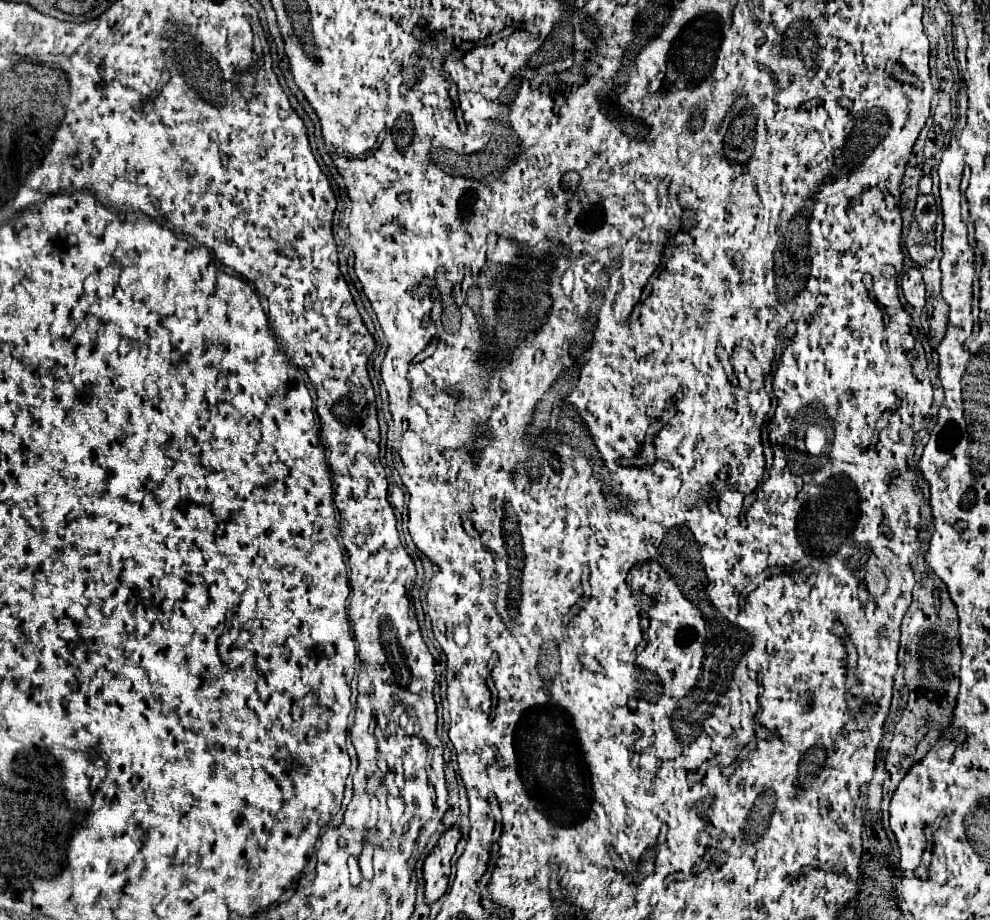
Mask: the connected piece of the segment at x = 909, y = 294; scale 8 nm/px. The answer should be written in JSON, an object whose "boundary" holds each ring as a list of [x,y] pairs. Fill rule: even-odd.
{"boundary":[[[908,269],[900,277],[900,287],[904,293],[904,299],[912,303],[914,309],[922,309],[926,299],[924,299],[924,281],[920,269]]]}

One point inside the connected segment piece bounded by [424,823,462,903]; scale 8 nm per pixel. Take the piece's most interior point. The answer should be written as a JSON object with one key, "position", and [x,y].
{"position":[437,865]}

